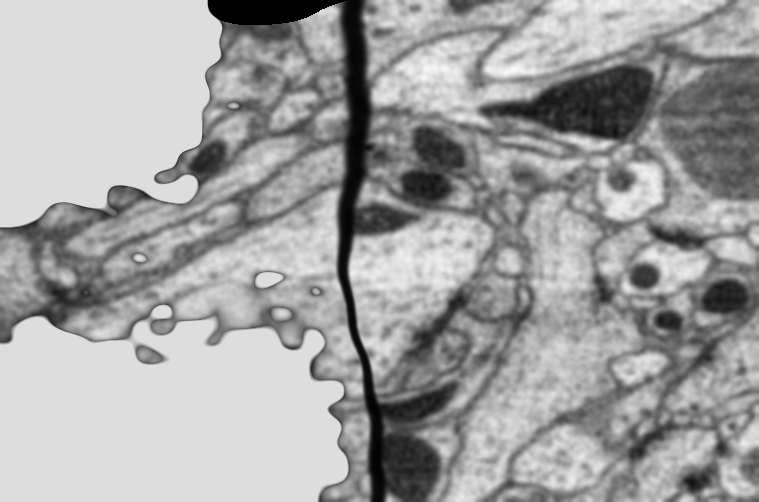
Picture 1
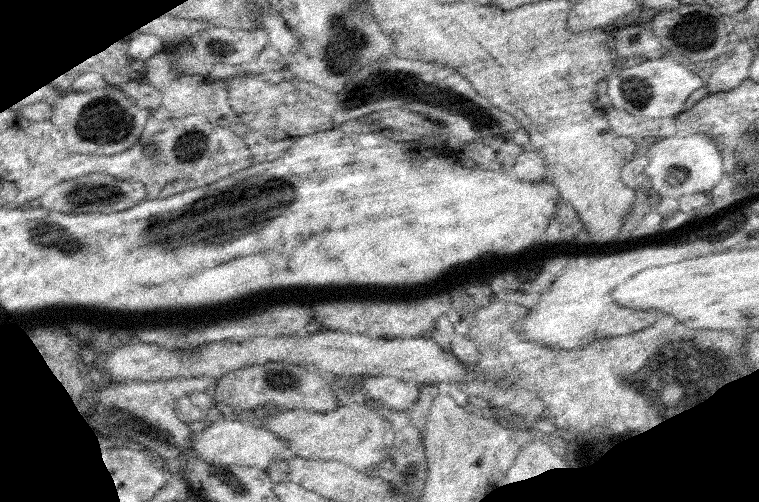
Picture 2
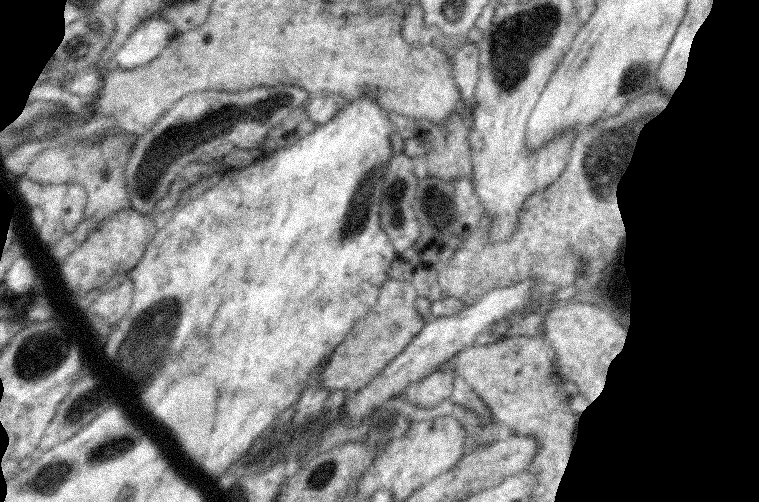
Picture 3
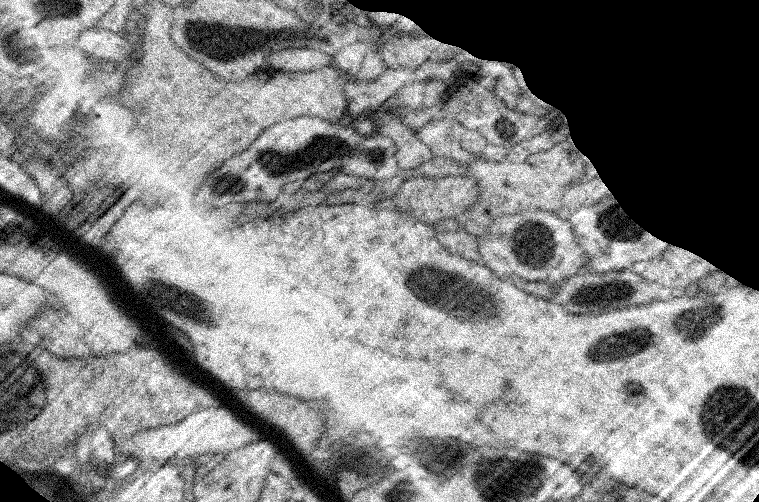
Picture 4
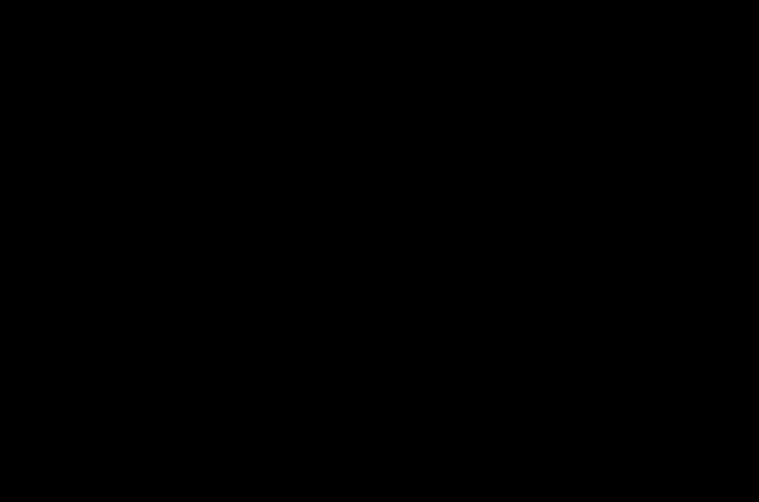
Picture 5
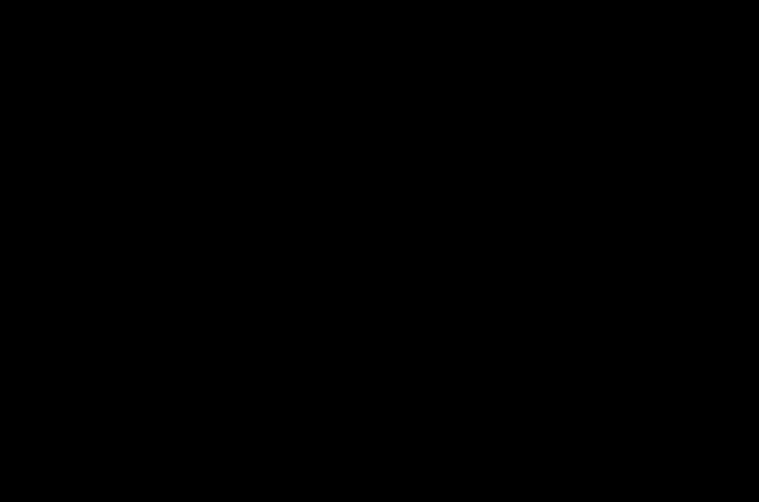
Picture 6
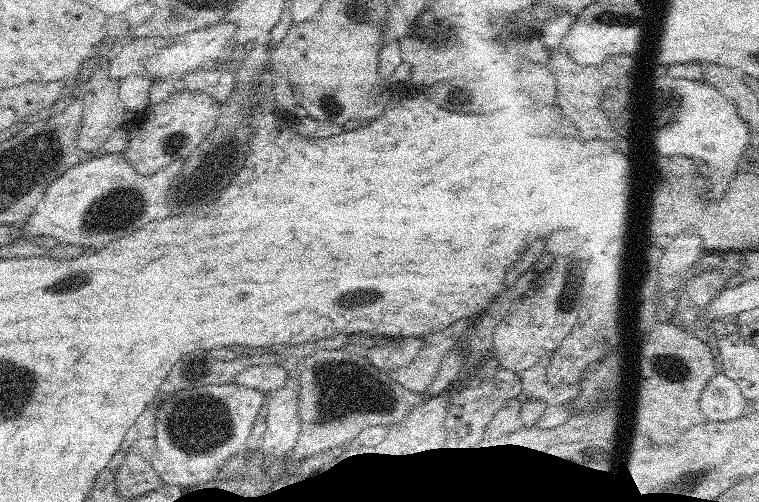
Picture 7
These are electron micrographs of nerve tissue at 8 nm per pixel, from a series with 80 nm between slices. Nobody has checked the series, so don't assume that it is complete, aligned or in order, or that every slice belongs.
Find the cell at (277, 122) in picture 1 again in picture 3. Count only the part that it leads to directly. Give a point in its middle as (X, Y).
(436, 388)

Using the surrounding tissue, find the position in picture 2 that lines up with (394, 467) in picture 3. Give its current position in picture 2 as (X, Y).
(326, 431)

